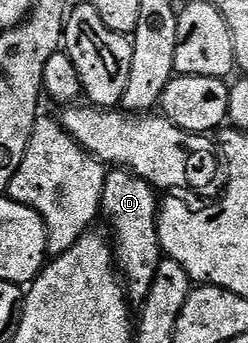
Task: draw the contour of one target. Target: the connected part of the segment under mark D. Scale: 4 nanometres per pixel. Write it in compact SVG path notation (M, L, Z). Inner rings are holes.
M112 170L107 173L104 189L101 194L101 209L103 219L108 219L112 227L110 240L114 245L116 267L122 273L126 281L126 291L133 301L143 302L150 294L150 286L154 282L154 276L158 274L158 266L162 259L160 251L160 239L158 238L158 226L156 220L160 216L161 201L158 199L157 189L147 184L140 176L134 175L127 170Z

